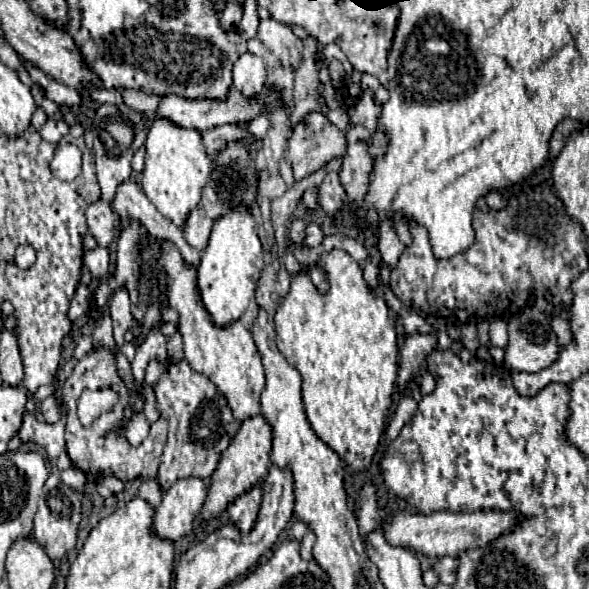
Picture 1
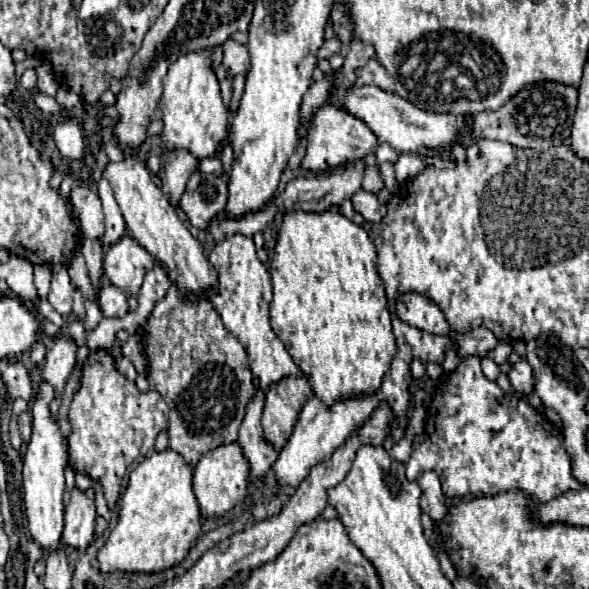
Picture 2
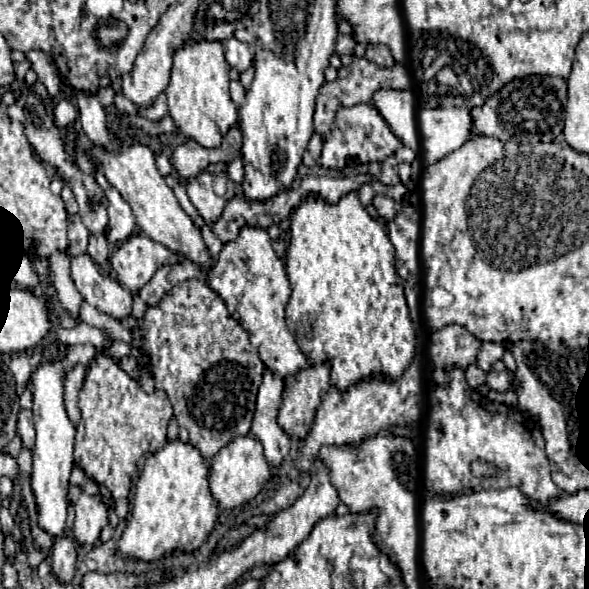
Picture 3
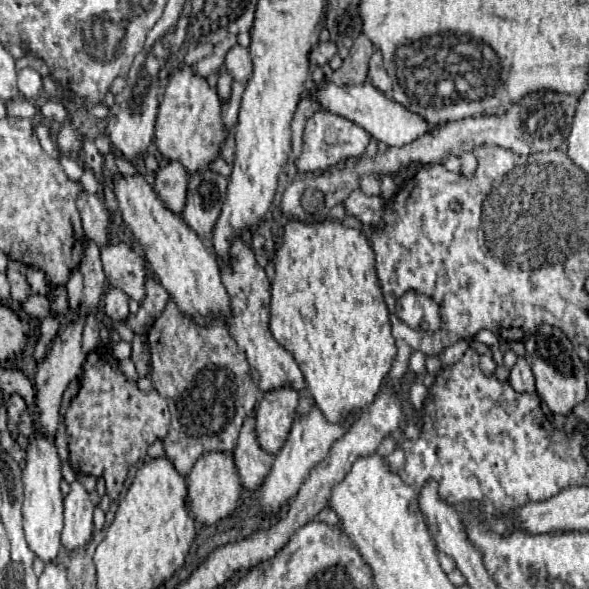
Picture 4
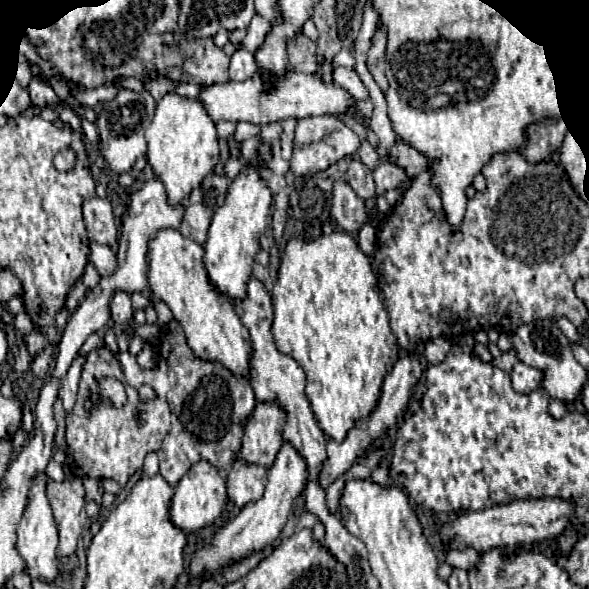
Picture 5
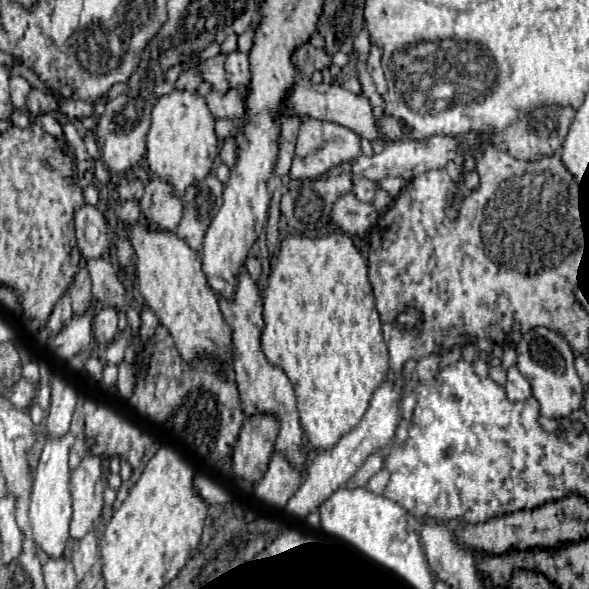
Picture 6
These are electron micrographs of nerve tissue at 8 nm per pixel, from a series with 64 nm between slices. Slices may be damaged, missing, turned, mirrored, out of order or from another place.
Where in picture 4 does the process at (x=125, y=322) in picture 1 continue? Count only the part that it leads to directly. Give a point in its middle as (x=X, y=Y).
(x=116, y=305)

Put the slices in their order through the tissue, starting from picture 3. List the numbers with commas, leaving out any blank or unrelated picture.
3, 2, 4, 6, 5, 1

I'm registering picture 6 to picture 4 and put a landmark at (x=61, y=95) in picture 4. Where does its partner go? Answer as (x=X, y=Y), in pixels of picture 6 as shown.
(x=54, y=105)

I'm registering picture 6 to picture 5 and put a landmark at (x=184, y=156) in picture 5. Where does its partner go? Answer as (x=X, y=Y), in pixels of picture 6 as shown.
(x=180, y=162)

